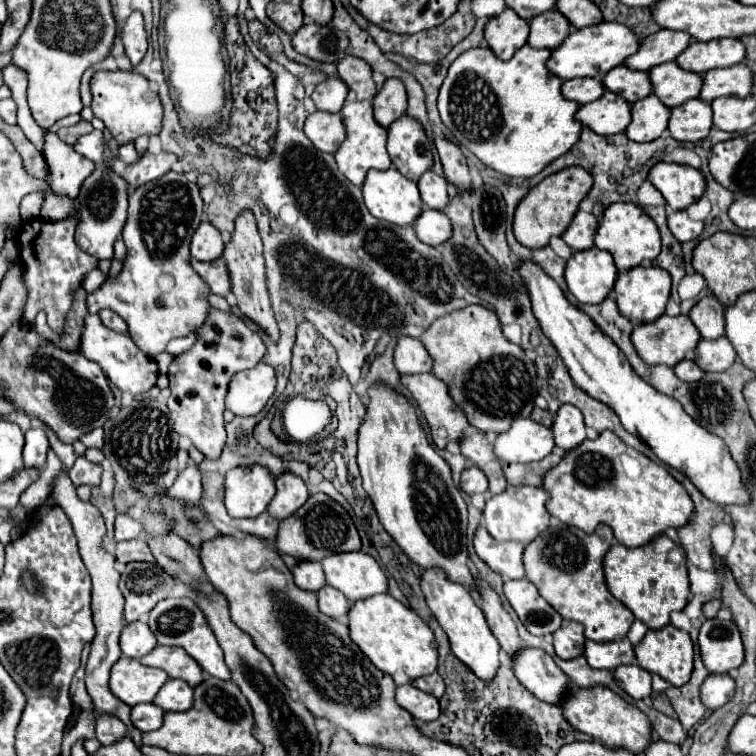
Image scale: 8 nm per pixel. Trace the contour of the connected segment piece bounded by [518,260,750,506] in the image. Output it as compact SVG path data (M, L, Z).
M524 260L518 266L518 272L524 280L524 286L528 288L534 316L540 322L544 336L558 350L574 384L580 386L592 398L610 406L620 416L622 426L630 434L640 436L640 440L644 440L664 464L686 474L688 480L692 480L692 484L708 500L718 502L722 506L746 504L750 500L750 494L744 488L740 470L732 460L722 438L698 426L684 412L678 400L656 392L656 388L646 384L640 376L636 376L620 348L604 332L600 332L596 324L592 324L592 318L588 314L584 314L566 300L560 286L538 264Z

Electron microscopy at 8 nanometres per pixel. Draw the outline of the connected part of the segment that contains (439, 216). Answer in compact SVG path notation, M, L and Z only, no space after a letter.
M424 208L424 212L420 212L420 218L414 220L414 232L416 236L430 246L438 246L442 242L446 242L452 234L452 226L450 220L444 212L436 212L432 208Z

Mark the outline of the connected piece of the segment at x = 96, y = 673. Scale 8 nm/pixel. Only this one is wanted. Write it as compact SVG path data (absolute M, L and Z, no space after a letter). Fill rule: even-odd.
M60 470L60 474L56 474L56 478L52 482L50 498L66 512L68 520L72 522L72 528L74 528L74 534L76 534L76 540L78 540L78 548L80 548L80 556L82 556L82 560L84 560L84 564L86 564L86 568L92 576L92 614L94 614L96 636L92 640L92 650L90 650L90 658L88 658L88 664L86 664L86 690L92 698L94 720L96 720L96 716L100 716L104 712L114 714L116 718L120 718L128 726L132 740L140 746L142 734L130 722L130 706L120 702L108 688L110 668L122 656L120 646L118 646L118 636L120 636L122 620L124 620L124 596L118 588L120 574L114 568L116 558L104 548L104 536L106 536L104 518L100 516L100 510L92 502L82 502L78 498L76 488L74 488L72 480L68 478L66 470Z

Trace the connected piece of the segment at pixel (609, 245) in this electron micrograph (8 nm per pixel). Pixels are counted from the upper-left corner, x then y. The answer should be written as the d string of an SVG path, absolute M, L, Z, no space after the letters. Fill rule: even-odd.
M626 202L610 204L604 210L602 222L594 236L594 244L600 250L606 250L612 254L614 264L620 272L630 270L632 266L640 266L642 262L650 262L660 254L660 234L656 224L638 204L626 204Z

